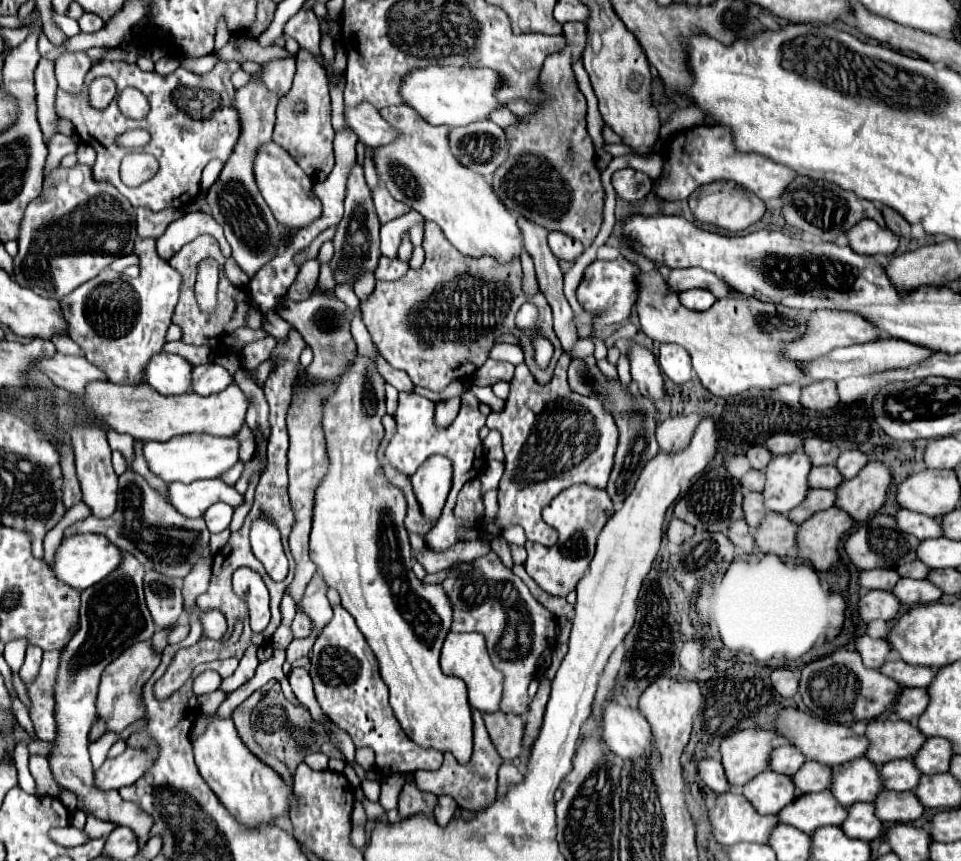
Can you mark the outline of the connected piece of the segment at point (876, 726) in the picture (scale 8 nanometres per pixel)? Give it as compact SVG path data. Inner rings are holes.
M874 719L866 727L870 751L866 757L878 767L892 759L908 759L918 753L926 737L908 721L902 719Z

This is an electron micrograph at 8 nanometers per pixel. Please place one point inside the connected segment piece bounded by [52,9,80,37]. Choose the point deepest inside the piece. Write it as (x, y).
(69, 27)

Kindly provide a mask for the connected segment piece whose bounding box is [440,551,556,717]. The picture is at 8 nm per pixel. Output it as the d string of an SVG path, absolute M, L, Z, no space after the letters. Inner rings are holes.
M496 553L474 559L466 571L464 563L452 565L448 577L440 583L452 605L454 633L476 631L484 635L492 665L504 675L504 693L500 699L500 711L526 715L528 713L528 683L536 675L536 663L544 649L556 641L556 619L546 611L528 591L520 577L516 577Z

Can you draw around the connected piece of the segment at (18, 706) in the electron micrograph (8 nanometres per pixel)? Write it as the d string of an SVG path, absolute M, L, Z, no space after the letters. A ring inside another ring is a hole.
M12 698L12 711L15 714L16 720L18 723L26 730L26 732L29 735L32 735L32 737L36 737L34 735L34 728L32 725L32 721L29 717L29 712L27 708L24 706L24 704L19 700L19 698Z

